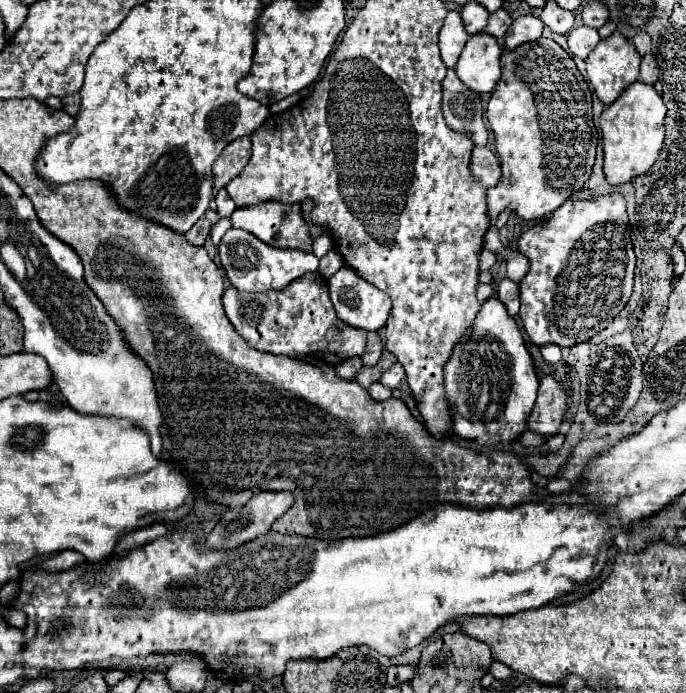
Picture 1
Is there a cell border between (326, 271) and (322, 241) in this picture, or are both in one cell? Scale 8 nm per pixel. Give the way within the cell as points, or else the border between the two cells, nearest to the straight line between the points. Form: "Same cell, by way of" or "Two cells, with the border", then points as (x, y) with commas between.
Two cells, with the border (320, 260), (331, 249), (334, 248)

